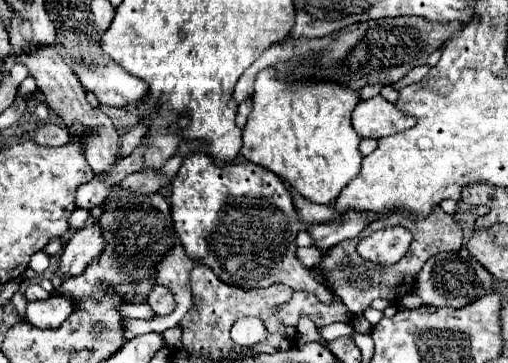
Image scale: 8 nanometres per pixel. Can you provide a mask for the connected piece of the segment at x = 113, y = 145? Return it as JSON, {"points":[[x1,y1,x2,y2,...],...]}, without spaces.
{"points":[[53,45,47,47,37,47,29,53,23,53,17,57,19,63,23,63,29,69,29,75,35,77,37,87,45,93,47,105,63,117,65,125,71,129,71,135,89,135,89,139,85,141,85,157,93,169,95,175,103,175,107,169,111,169,119,159,121,159,121,149,119,149,119,133,113,127,111,119,105,113,99,113,97,109,93,109,87,99,85,99,85,91,79,83,79,79,75,77,75,73,71,71,71,67,59,57,59,53,55,51]]}

